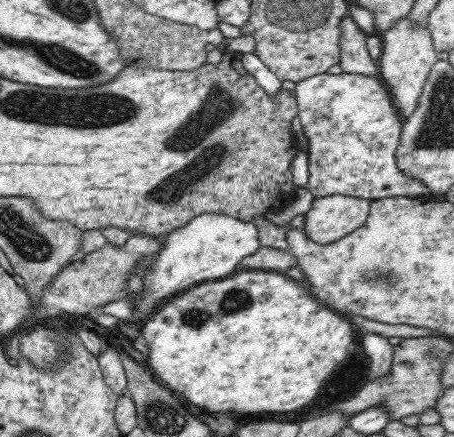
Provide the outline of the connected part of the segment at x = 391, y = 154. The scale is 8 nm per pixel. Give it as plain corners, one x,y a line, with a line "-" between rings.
322,73
308,77
296,84
297,114
300,117
302,133
308,144
307,162
309,182
306,187
316,198
340,194
369,200
390,197
430,196
429,189
421,181
404,175
396,165
395,151
404,123
392,105
390,93
381,78
361,75
329,75

